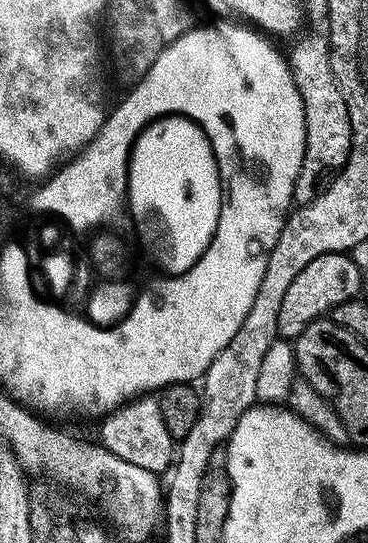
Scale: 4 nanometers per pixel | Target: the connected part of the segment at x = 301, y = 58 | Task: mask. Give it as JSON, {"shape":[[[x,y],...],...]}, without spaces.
{"shape":[[[312,33],[300,40],[288,53],[290,74],[302,96],[306,120],[306,146],[304,159],[294,184],[293,204],[301,207],[320,196],[323,189],[334,180],[338,170],[350,154],[352,127],[348,119],[348,107],[340,83],[332,71],[329,36]]]}

